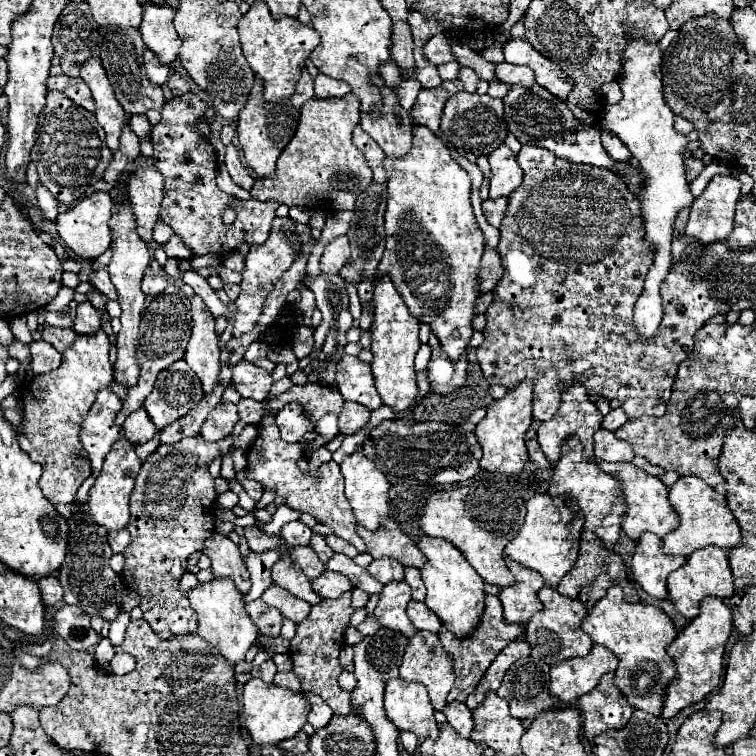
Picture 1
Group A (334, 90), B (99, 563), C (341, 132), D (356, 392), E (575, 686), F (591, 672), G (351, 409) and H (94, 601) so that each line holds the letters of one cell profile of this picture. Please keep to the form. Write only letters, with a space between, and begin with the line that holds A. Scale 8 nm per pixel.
A
B H
C
D
E F
G

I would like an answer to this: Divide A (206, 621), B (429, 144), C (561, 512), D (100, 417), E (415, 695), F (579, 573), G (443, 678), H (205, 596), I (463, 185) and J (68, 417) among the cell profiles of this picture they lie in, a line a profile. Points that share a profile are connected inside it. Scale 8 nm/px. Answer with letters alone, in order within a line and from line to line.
A H
B I
C
D
E
F
G
J

